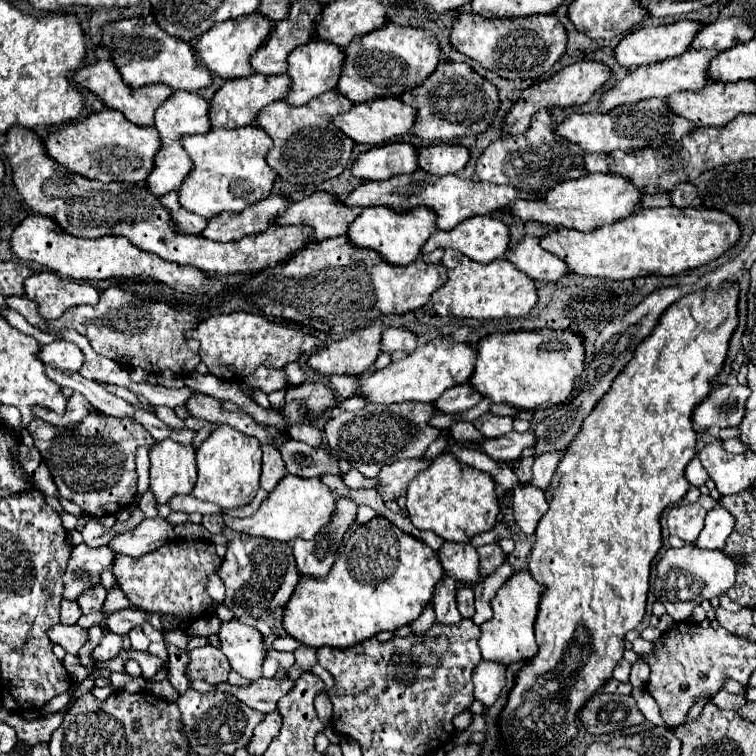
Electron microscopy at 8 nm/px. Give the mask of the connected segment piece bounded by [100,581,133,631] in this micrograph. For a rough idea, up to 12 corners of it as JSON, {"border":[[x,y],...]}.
{"border":[[116,581],[108,591],[102,612],[101,628],[107,630],[107,618],[114,611],[133,607]]}

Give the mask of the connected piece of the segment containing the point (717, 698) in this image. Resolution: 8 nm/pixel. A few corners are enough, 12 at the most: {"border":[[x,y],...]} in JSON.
{"border":[[719,690],[713,702],[719,708],[739,708],[745,700],[737,700],[735,694]]}

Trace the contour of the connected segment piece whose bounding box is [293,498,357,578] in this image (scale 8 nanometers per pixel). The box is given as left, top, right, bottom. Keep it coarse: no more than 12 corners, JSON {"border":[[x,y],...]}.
{"border":[[339,498],[337,516],[311,540],[293,540],[301,576],[323,578],[357,506]]}

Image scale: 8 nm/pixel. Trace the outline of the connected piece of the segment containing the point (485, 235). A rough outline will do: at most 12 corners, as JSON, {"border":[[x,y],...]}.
{"border":[[473,216],[433,232],[421,252],[455,248],[487,264],[509,250],[509,228]]}

